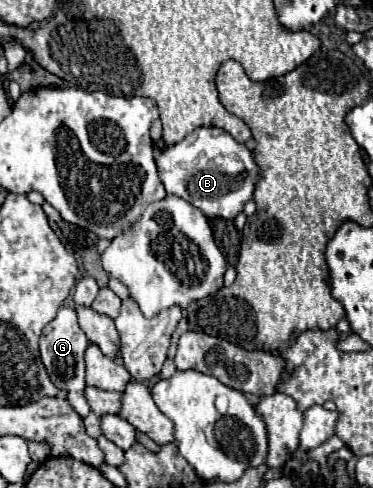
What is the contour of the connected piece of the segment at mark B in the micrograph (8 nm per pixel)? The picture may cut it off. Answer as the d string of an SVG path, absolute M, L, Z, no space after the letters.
M217 127L195 129L181 143L167 147L157 159L157 169L167 193L185 199L213 219L235 219L253 197L261 177L253 153L243 143L235 141L231 133Z

